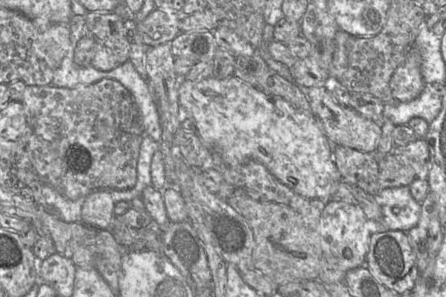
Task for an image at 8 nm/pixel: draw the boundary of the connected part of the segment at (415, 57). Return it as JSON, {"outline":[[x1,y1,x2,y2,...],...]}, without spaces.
{"outline":[[412,48,405,61,397,67,390,79,392,95,400,102,416,99,426,83,421,74,421,55,418,49]]}

